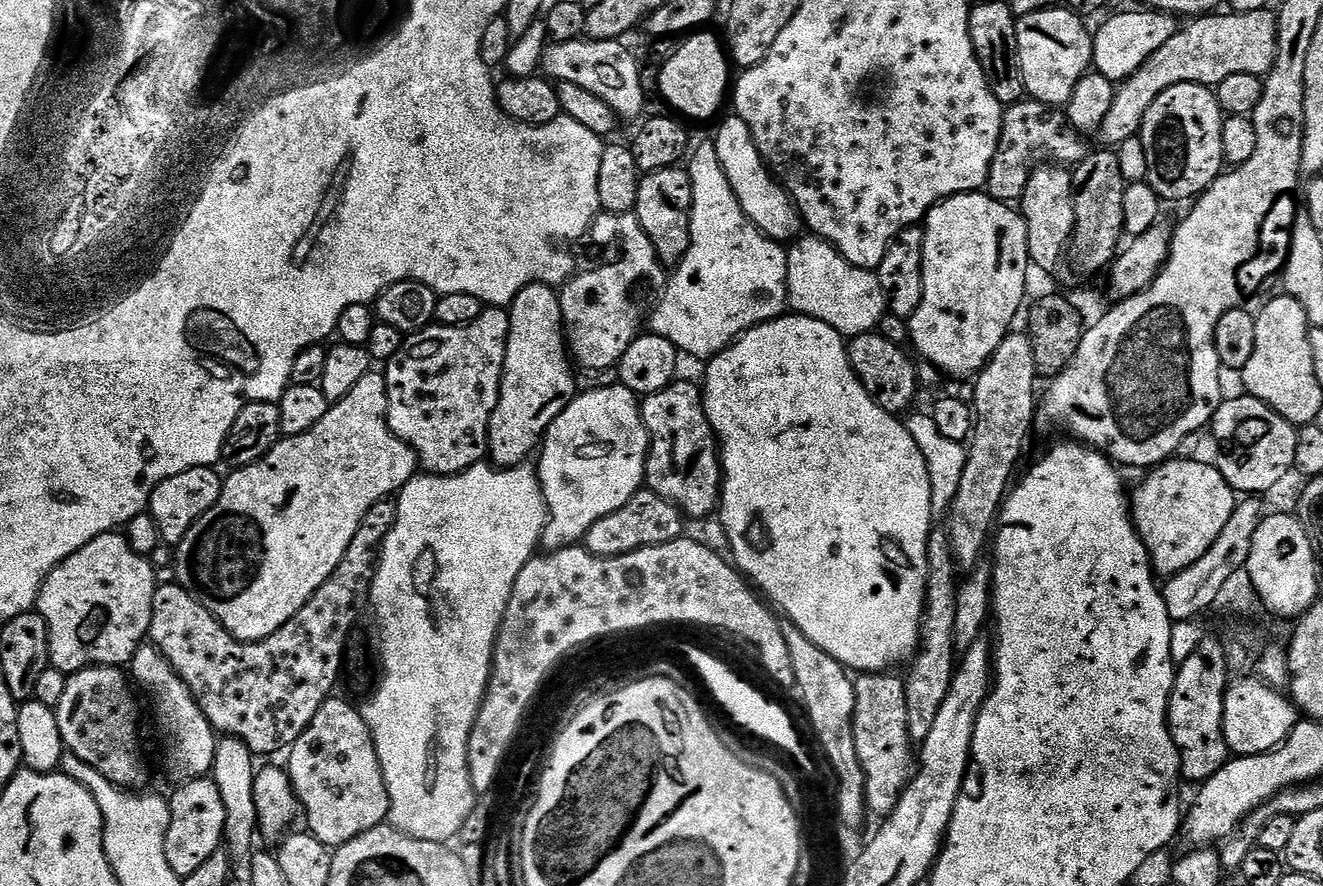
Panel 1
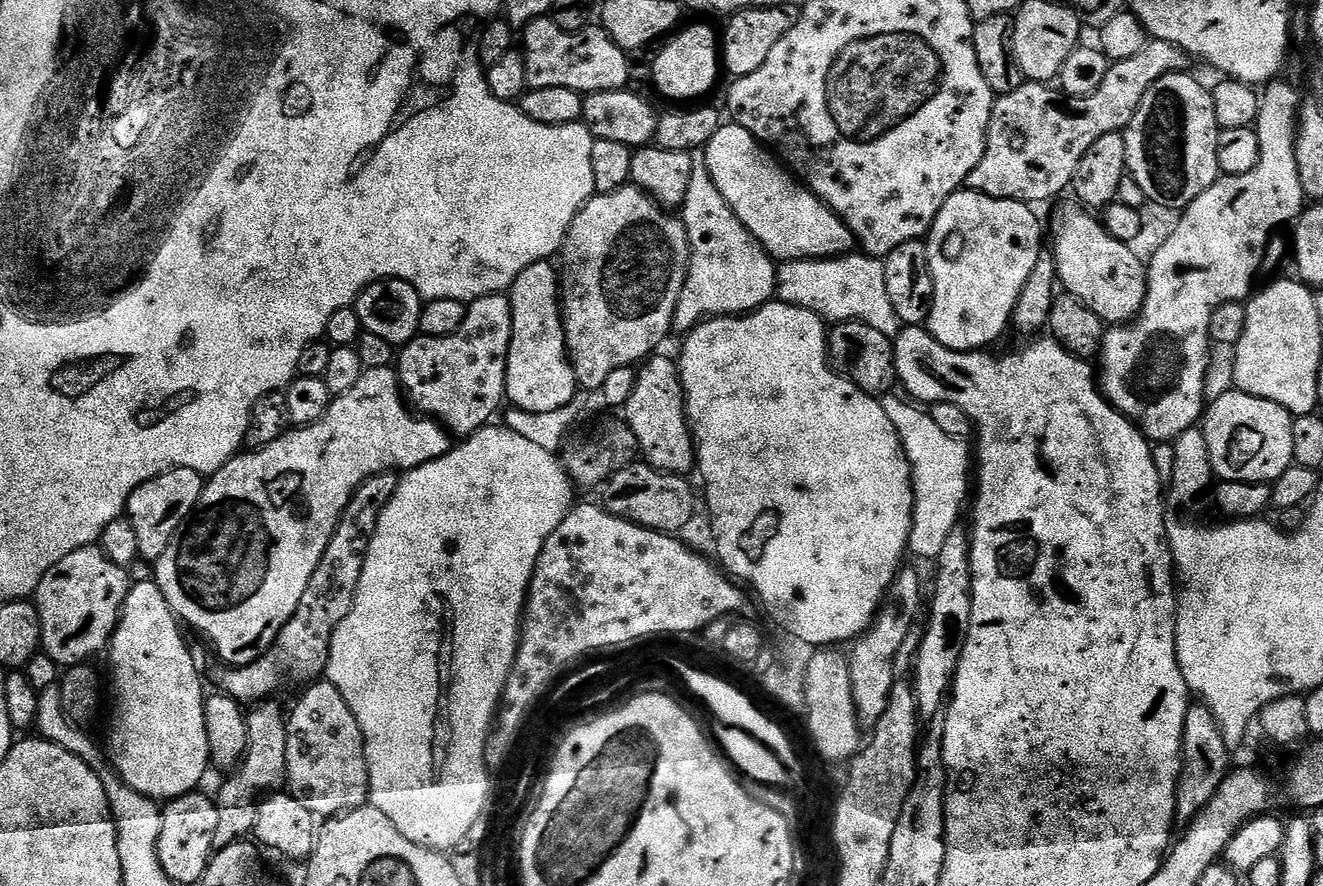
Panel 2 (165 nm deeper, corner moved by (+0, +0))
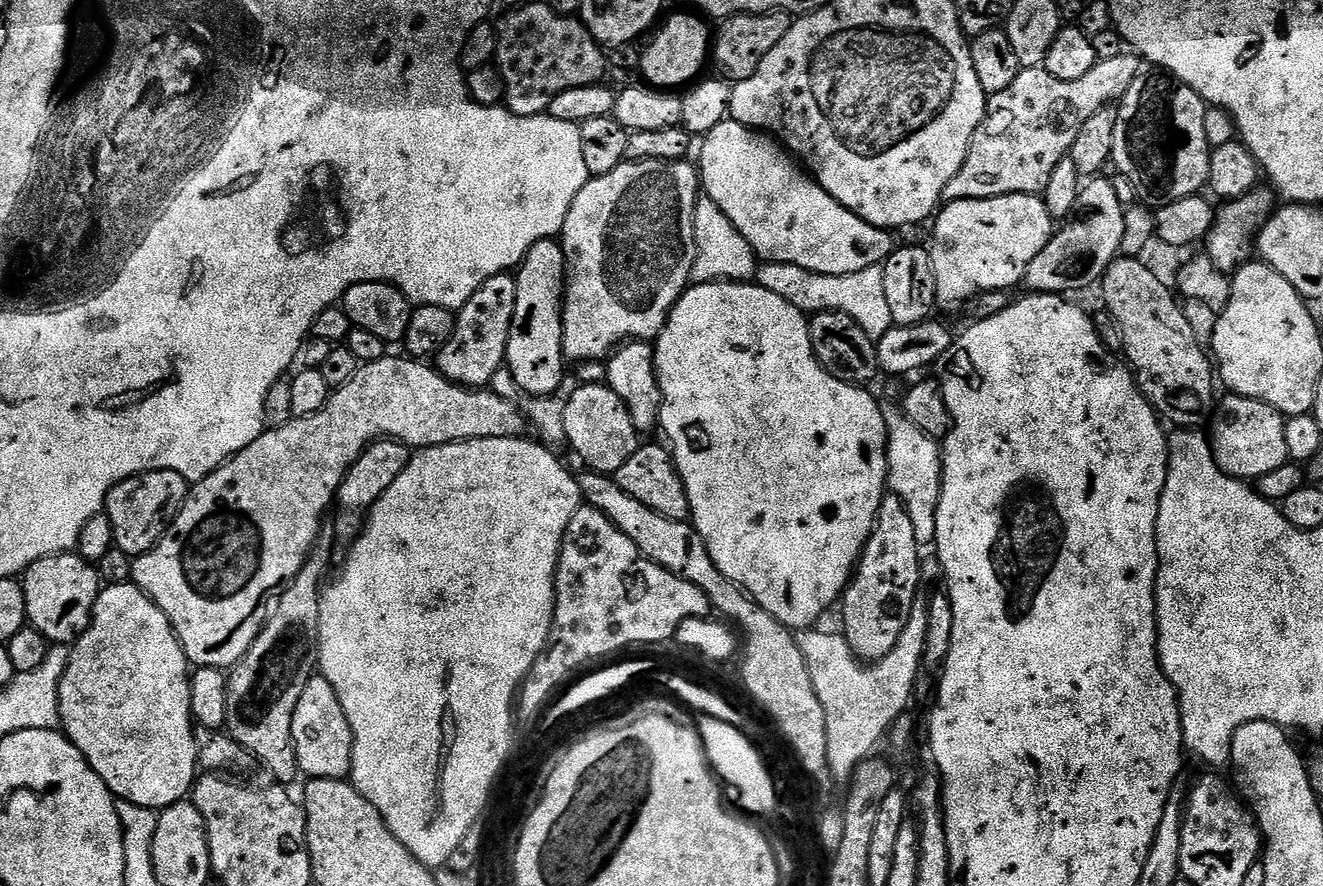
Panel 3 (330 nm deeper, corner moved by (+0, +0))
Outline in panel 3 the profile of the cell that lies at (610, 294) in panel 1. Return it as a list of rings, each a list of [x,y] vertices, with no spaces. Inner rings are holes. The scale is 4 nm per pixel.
[[[625,159],[610,174],[593,176],[578,190],[562,233],[566,269],[562,322],[565,361],[603,361],[625,342],[652,342],[660,335],[672,307],[689,287],[696,257],[694,210],[702,185],[697,169],[688,163],[687,159]]]

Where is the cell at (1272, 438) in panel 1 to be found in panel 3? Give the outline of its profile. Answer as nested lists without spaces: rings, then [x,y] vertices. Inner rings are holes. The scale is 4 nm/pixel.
[[[1228,394],[1225,397],[1224,401],[1223,399],[1219,401],[1210,424],[1212,457],[1216,460],[1217,466],[1228,476],[1252,482],[1270,474],[1270,470],[1278,470],[1283,464],[1289,463],[1284,429],[1286,417],[1266,402],[1258,402],[1235,394]]]

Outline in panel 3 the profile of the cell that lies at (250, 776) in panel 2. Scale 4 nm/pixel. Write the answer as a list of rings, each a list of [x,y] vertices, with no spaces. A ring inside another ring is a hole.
[[[320,542],[302,570],[279,593],[276,609],[269,614],[268,621],[260,624],[260,633],[250,650],[227,673],[227,735],[253,753],[261,765],[272,771],[271,779],[284,786],[292,786],[296,776],[301,775],[292,741],[292,719],[306,682],[318,668],[320,598],[327,572],[328,548]]]

